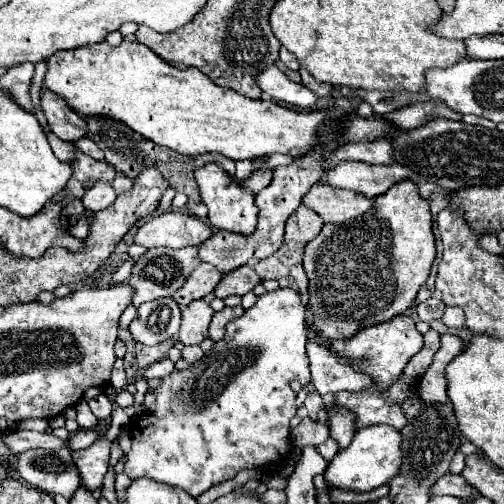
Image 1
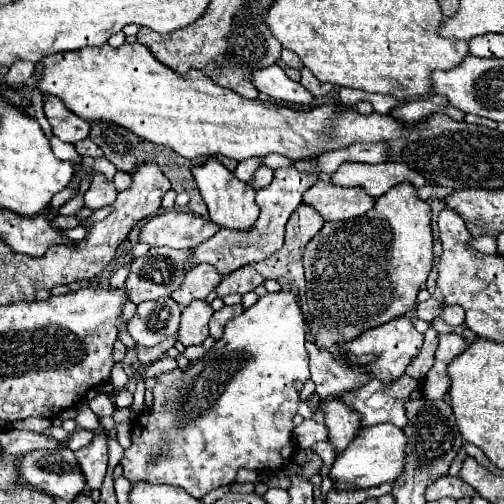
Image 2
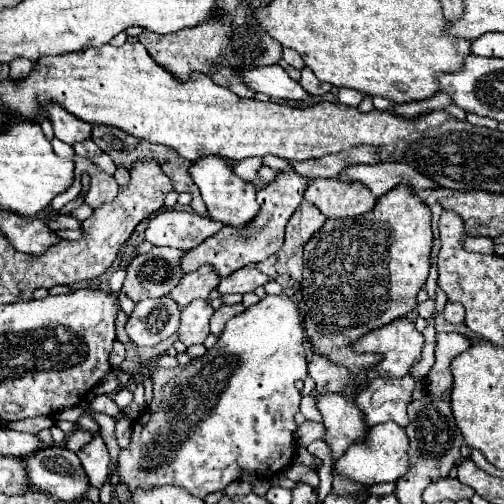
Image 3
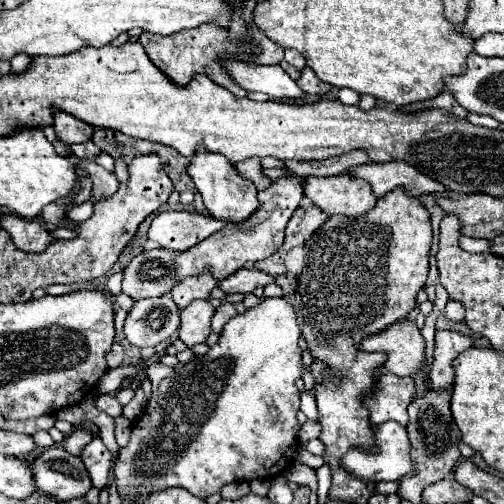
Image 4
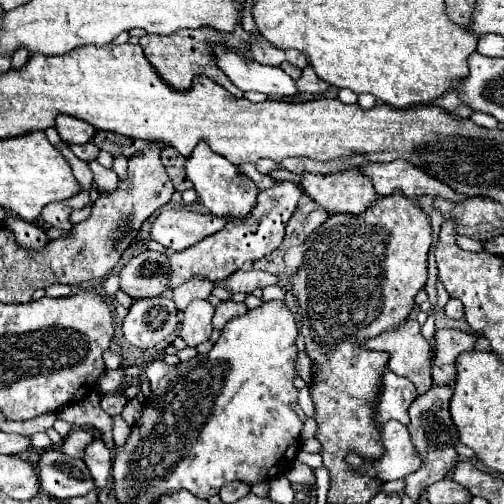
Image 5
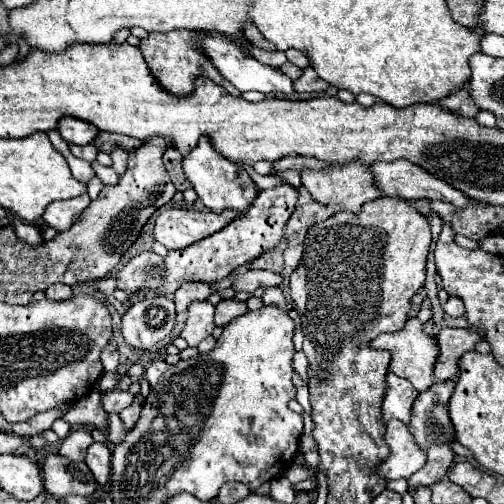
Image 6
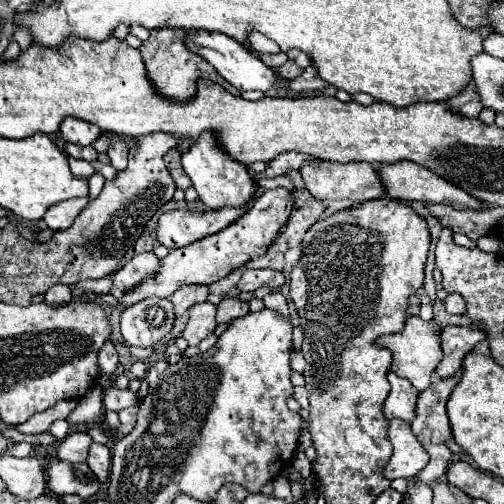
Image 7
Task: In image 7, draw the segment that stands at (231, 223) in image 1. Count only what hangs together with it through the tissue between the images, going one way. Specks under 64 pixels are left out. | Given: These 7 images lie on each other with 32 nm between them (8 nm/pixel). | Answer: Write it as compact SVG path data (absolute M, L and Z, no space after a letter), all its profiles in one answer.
M204 132L196 140L196 144L182 154L182 166L188 178L192 180L192 186L196 188L200 200L210 208L210 210L220 210L226 206L232 208L242 208L254 198L254 180L248 174L244 164L236 164L236 160L228 160L220 148L216 148L216 140L212 140L210 132Z

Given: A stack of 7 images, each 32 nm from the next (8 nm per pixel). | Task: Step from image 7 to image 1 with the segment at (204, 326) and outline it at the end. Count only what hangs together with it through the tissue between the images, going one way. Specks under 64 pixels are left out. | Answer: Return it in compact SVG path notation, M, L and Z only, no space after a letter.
M194 300L182 310L182 326L178 332L178 340L184 346L200 344L208 338L208 324L214 316L214 310L204 300Z

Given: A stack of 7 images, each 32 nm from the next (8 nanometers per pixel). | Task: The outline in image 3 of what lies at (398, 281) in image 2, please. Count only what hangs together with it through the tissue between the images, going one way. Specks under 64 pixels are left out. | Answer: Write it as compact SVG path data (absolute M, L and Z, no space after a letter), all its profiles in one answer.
M396 186L388 194L376 200L376 206L354 220L326 220L316 236L304 246L304 328L306 336L318 354L328 356L332 362L346 366L354 376L356 384L366 382L368 368L374 366L380 356L356 354L350 344L366 332L384 326L396 318L406 316L416 308L416 294L426 284L430 270L432 252L432 230L430 230L430 208L418 200L410 186Z

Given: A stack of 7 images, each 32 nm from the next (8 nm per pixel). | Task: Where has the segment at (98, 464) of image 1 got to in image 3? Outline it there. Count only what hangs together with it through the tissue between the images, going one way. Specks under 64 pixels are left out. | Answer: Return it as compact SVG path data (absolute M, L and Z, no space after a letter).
M100 434L94 436L94 440L90 444L86 444L80 452L78 458L82 462L82 468L88 476L88 482L92 488L102 488L106 476L108 476L108 448L102 440Z

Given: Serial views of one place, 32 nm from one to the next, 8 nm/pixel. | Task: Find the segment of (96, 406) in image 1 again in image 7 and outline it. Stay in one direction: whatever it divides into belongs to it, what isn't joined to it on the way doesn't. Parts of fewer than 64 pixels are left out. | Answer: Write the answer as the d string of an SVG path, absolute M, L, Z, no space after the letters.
M116 386L104 390L104 410L114 410L114 412L120 412L128 406L132 406L136 402L136 396L130 392L130 390L120 390Z

